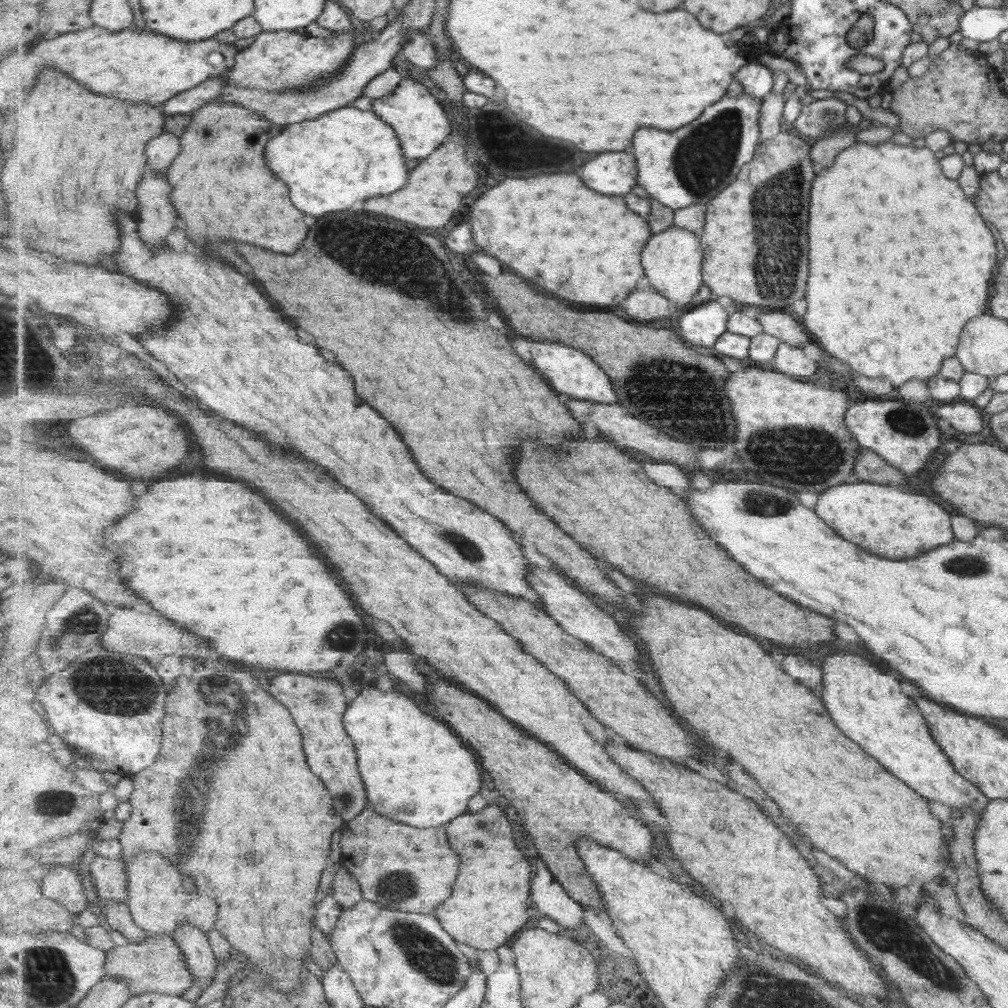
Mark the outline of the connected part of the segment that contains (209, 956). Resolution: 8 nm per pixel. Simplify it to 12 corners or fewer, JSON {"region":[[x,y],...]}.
{"region":[[184,922],[173,937],[203,990],[219,961],[208,934]]}

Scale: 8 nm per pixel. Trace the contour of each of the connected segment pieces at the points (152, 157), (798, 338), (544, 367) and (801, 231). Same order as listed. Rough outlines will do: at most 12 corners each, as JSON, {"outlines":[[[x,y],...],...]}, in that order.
{"outlines":[[[164,130],[148,142],[148,164],[165,175],[181,149]],[[790,311],[758,314],[764,332],[796,347],[813,344]],[[533,342],[532,362],[557,392],[620,402],[585,352]],[[781,130],[707,208],[704,284],[805,298],[805,138]]]}

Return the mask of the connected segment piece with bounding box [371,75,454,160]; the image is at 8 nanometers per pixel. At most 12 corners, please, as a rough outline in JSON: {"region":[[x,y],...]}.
{"region":[[403,75],[371,110],[395,129],[407,159],[453,136],[436,91]]}

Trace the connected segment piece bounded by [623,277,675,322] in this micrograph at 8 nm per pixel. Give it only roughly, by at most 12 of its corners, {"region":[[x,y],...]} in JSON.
{"region":[[641,280],[623,308],[639,322],[671,316],[675,304]]}

